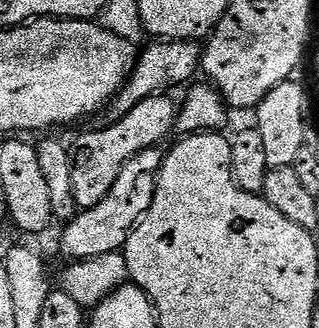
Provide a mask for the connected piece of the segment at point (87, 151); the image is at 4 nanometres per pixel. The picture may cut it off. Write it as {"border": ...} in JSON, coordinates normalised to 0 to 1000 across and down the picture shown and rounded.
{"border":[[[502,287],[470,305],[448,305],[429,323],[417,323],[417,335],[404,335],[404,348],[392,348],[376,366],[339,375],[335,402],[273,402],[263,415],[248,415],[235,427],[235,463],[219,466],[223,479],[223,598],[235,610],[238,637],[257,640],[304,628],[304,616],[317,616],[317,604],[329,604],[329,591],[342,591],[342,579],[354,579],[354,555],[367,555],[367,530],[379,530],[379,506],[392,506],[392,494],[404,494],[404,482],[417,482],[448,457],[467,457],[489,445],[508,442],[511,415],[524,415],[555,390],[555,317],[524,305],[520,290]]]}

